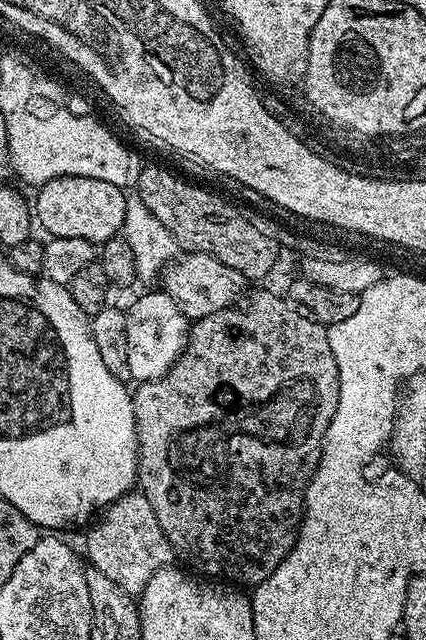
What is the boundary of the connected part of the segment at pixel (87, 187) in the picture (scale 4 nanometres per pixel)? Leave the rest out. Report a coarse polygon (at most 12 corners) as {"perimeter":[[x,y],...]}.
{"perimeter":[[59,176],[35,189],[49,237],[100,246],[124,227],[126,192]]}

